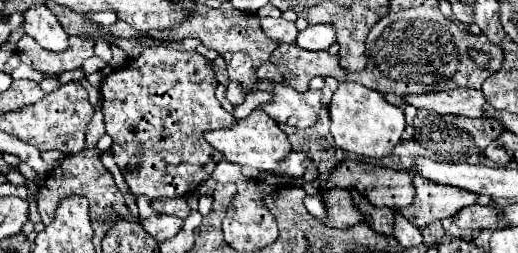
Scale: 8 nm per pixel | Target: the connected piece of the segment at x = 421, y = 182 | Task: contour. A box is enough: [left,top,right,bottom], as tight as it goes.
[401,177,479,227]

